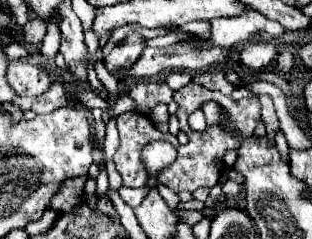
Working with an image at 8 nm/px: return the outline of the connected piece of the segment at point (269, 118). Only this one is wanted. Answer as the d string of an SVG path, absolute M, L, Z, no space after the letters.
M266 94L264 96L258 96L258 98L262 102L262 120L264 120L264 126L266 126L266 134L270 134L270 138L274 138L274 134L278 130L278 118L276 118L272 100Z

